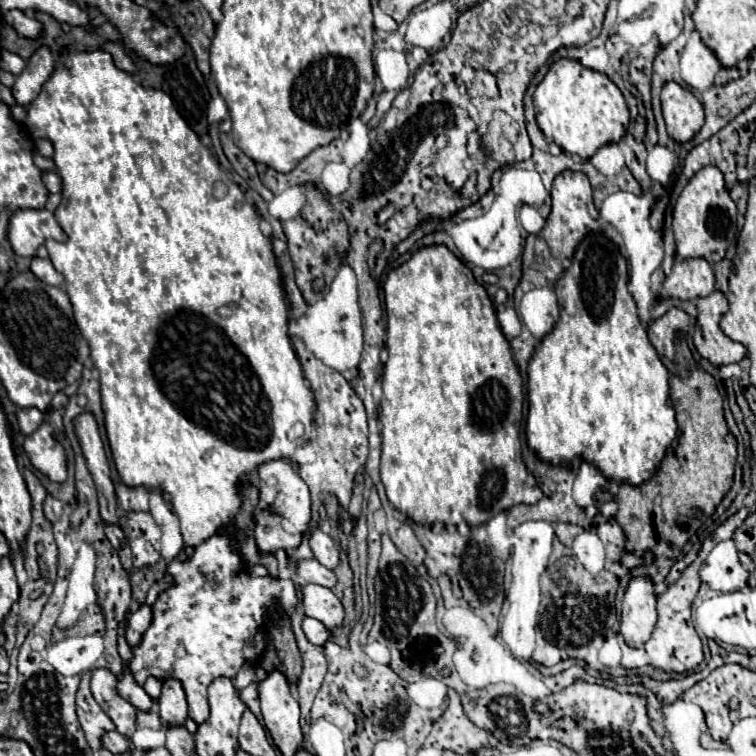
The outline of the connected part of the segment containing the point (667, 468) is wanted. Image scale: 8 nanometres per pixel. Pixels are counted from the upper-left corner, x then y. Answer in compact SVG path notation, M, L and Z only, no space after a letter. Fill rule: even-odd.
M681 309L667 311L647 329L651 345L657 349L671 375L669 391L679 417L679 437L647 483L639 487L623 483L619 487L619 511L615 515L615 521L621 525L635 551L653 551L655 557L667 559L677 559L689 537L715 513L715 507L731 489L737 457L737 441L725 425L723 399L717 391L717 383L693 359L687 345L687 331L689 317Z

